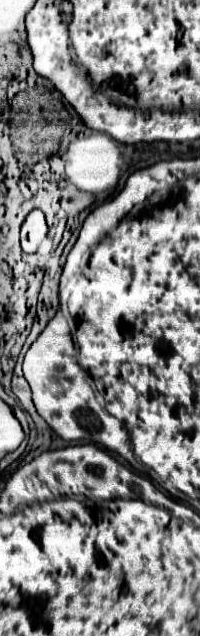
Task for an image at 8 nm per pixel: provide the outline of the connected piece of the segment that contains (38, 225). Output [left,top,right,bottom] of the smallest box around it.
[20,210,46,254]

